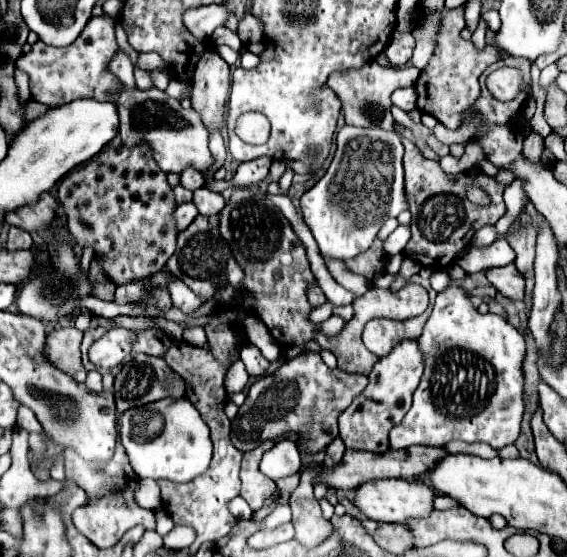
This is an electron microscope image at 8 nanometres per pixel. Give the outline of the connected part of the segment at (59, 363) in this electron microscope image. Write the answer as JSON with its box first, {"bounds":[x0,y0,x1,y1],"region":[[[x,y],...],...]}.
{"bounds":[45,327,87,383],"region":[[[63,327],[63,329],[51,331],[47,335],[47,343],[45,343],[47,361],[51,361],[55,367],[65,371],[79,383],[83,383],[85,375],[87,375],[87,371],[83,369],[81,351],[79,351],[81,339],[83,339],[83,333],[79,329]]]}

